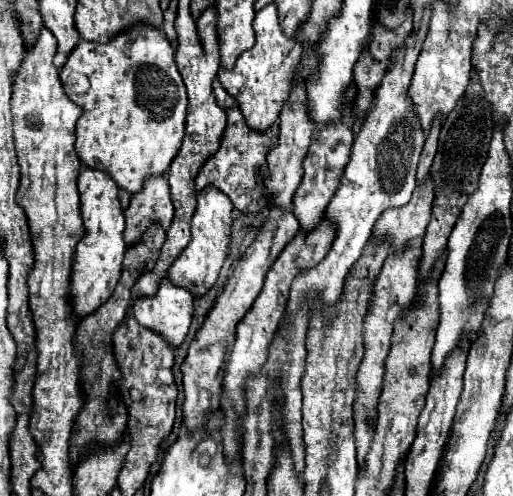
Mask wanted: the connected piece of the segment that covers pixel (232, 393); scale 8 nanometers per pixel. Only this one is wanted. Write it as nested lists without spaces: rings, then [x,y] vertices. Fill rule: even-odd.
[[[326,218],[322,220],[322,224],[310,234],[306,236],[304,232],[298,232],[298,236],[294,236],[290,240],[290,244],[280,252],[278,260],[274,262],[274,266],[270,268],[270,272],[266,274],[264,280],[264,288],[258,294],[258,298],[254,300],[252,308],[246,312],[246,316],[240,320],[238,330],[236,330],[236,342],[226,366],[226,374],[224,374],[224,392],[222,392],[222,412],[226,418],[226,424],[222,426],[222,442],[224,442],[224,454],[228,462],[234,462],[236,456],[242,454],[242,444],[244,444],[244,436],[242,436],[242,422],[246,416],[246,384],[250,378],[258,376],[268,360],[268,350],[272,344],[272,338],[278,330],[278,324],[284,316],[286,310],[286,296],[290,292],[290,286],[296,278],[296,272],[302,268],[304,262],[304,270],[310,270],[314,264],[318,264],[326,252],[330,250],[330,244],[334,240],[334,232],[330,232],[330,224],[326,224]]]

